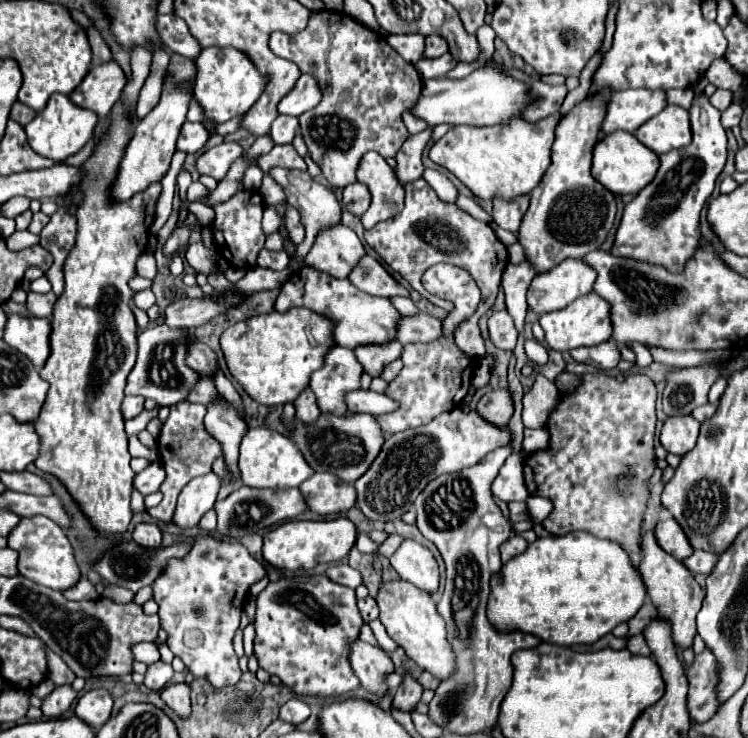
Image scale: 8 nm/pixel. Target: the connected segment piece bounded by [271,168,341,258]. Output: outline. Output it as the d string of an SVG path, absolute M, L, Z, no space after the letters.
M273 168L273 170L271 170L271 176L283 186L283 190L285 190L285 194L287 194L287 202L301 214L301 224L305 226L307 236L305 236L305 240L297 246L297 254L295 254L295 256L297 256L297 258L303 258L303 256L309 252L309 248L313 246L313 240L317 238L317 234L319 234L321 230L333 228L333 226L341 224L341 206L339 206L335 194L333 194L327 186L315 182L315 180L313 180L309 174L305 174L305 172L287 170L287 168Z

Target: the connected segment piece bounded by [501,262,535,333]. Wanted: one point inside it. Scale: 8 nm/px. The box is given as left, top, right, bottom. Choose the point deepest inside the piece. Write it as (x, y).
(516, 279)

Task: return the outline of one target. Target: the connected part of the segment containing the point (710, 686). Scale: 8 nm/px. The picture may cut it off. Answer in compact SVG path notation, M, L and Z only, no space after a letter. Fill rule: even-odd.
M705 648L695 656L693 664L687 670L689 694L687 694L687 710L695 722L707 722L721 706L717 698L719 684L719 664L713 652Z

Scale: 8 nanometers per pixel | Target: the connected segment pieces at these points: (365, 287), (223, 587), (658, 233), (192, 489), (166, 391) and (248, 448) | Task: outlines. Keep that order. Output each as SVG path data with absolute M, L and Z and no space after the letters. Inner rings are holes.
M365 256L359 266L349 274L349 280L361 288L363 292L371 296L383 296L383 298L393 298L393 296L405 296L409 298L409 290L401 286L383 266L371 256Z
M197 534L193 538L193 548L187 558L171 560L165 572L155 580L153 600L159 604L159 618L161 628L167 632L167 646L177 658L183 660L187 672L191 672L193 678L207 678L211 680L213 688L233 686L239 682L241 670L233 652L233 636L239 628L243 612L243 596L239 594L249 594L249 588L261 578L265 578L265 574L265 568L247 552L241 542L225 542L211 534Z
M699 92L691 104L693 142L681 150L661 154L661 166L651 184L647 184L627 206L617 228L617 238L611 254L639 258L661 264L671 272L681 272L687 258L697 250L699 214L715 188L717 176L727 162L727 134L721 126L721 112L709 102L705 92Z
M215 472L193 478L179 494L173 522L179 528L191 528L199 524L201 516L213 508L219 488L221 488L221 480Z
M157 324L153 328L147 328L139 334L139 352L135 368L131 370L127 378L125 394L153 398L161 406L173 406L177 402L185 402L189 396L189 390L193 384L197 384L199 374L193 372L185 364L185 352L189 352L189 340L193 336L193 330L187 328L165 328L165 324ZM155 374L155 380L151 378Z
M249 428L249 432L241 440L239 468L243 484L253 488L293 488L301 486L301 482L305 482L313 474L293 440L269 428Z

